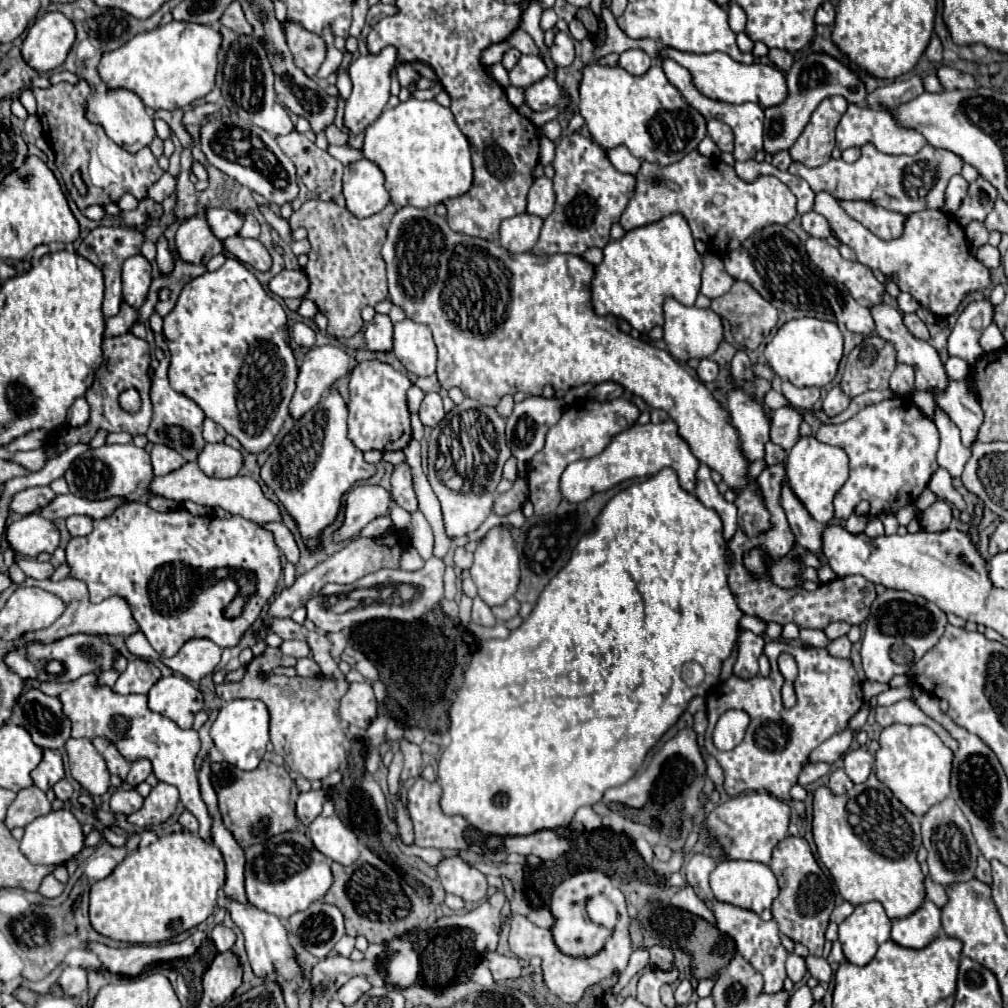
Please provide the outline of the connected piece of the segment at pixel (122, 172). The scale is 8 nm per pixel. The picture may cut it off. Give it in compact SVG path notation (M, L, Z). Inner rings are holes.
M83 79L77 85L57 83L57 85L51 85L49 89L33 89L37 99L37 115L41 117L41 123L43 123L43 133L45 133L45 121L47 121L49 141L55 151L55 165L65 181L65 187L71 199L81 211L89 205L115 203L123 193L131 193L139 201L145 199L147 189L163 175L163 169L157 165L157 159L153 157L149 147L131 155L125 149L121 149L117 143L113 143L101 125L91 123L85 117L87 99L79 95L87 95L87 91L89 91L89 85ZM77 169L81 171L83 181L89 189L87 195L79 195L71 183L71 175Z

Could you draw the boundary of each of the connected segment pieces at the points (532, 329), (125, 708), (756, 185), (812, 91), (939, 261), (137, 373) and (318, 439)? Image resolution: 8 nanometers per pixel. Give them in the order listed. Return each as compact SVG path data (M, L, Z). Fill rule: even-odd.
M401 207L395 213L381 253L387 263L389 299L399 305L411 321L427 325L433 333L439 349L437 379L443 389L459 387L465 397L495 407L501 397L513 395L517 391L527 395L541 395L545 383L557 391L567 391L585 383L619 383L631 395L641 397L649 407L667 411L677 423L679 435L687 441L691 453L701 463L721 473L725 485L735 493L739 529L747 537L757 537L773 527L761 489L757 481L747 475L749 461L741 451L739 433L731 421L729 411L667 351L619 331L615 317L597 317L593 313L589 297L589 281L593 279L591 263L577 255L517 255L503 249L495 241L455 233L447 225L445 217L439 217L433 209L417 207Z
M95 675L93 677L81 677L71 683L45 683L41 687L45 695L57 697L63 705L65 717L71 721L71 737L105 737L109 739L119 753L129 761L137 761L141 757L149 759L153 763L153 773L159 781L171 783L179 789L181 803L187 811L191 811L201 829L199 835L203 841L211 843L211 825L213 817L207 811L205 801L201 799L197 771L195 771L195 759L199 755L201 743L195 729L181 729L171 719L153 713L147 707L147 695L117 695L109 687L97 687Z
M693 151L671 165L643 161L635 173L635 189L619 223L625 231L631 231L671 213L681 213L693 231L693 239L703 241L717 257L725 257L763 227L773 223L787 225L797 215L795 203L797 197L777 177L763 175L753 183L745 183L731 165Z
M809 53L809 55L803 55L803 57L795 59L793 67L787 73L787 87L789 87L787 99L777 107L765 109L763 149L769 155L775 155L779 151L787 151L797 141L797 137L801 135L801 131L809 123L809 117L811 117L813 109L825 97L843 95L849 103L855 103L855 105L861 105L861 107L865 105L865 97L867 97L863 81L849 67L845 67L841 61L837 61L835 57L825 55L825 53ZM859 91L861 91L861 97L859 97Z
M817 193L815 211L829 221L837 239L855 251L859 263L871 269L881 269L901 291L909 293L921 307L929 309L937 317L953 315L965 295L971 291L983 291L991 285L989 269L971 255L965 229L943 211L923 209L907 215L901 237L891 241L879 239L859 221L853 221L829 193Z
M133 333L105 339L103 341L103 363L95 373L95 381L93 381L91 389L87 391L87 401L91 405L91 421L87 427L69 429L65 437L57 437L57 441L53 439L53 445L57 447L57 451L61 453L79 441L89 443L99 427L107 429L109 433L127 431L131 435L145 435L151 415L153 415L151 401L149 401L149 389L151 389L149 369L151 369L151 351L149 351L149 345L145 339L137 339ZM127 389L137 389L141 395L141 409L137 413L127 413L119 405L119 395Z
M329 389L327 395L295 423L291 433L283 437L279 449L271 453L261 467L261 477L295 519L309 549L319 545L319 531L335 521L343 493L373 473L375 465L367 463L363 453L347 437L347 403L337 389Z

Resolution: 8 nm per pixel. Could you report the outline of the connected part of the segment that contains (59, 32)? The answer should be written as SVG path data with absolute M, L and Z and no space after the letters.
M45 13L29 27L21 45L21 57L31 69L45 73L65 61L73 41L73 23L63 13Z

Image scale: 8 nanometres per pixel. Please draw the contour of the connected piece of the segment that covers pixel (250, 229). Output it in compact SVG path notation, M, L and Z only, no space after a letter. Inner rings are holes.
M246 214L244 224L239 232L239 235L247 238L258 238L260 230L260 224L257 219L251 214Z

